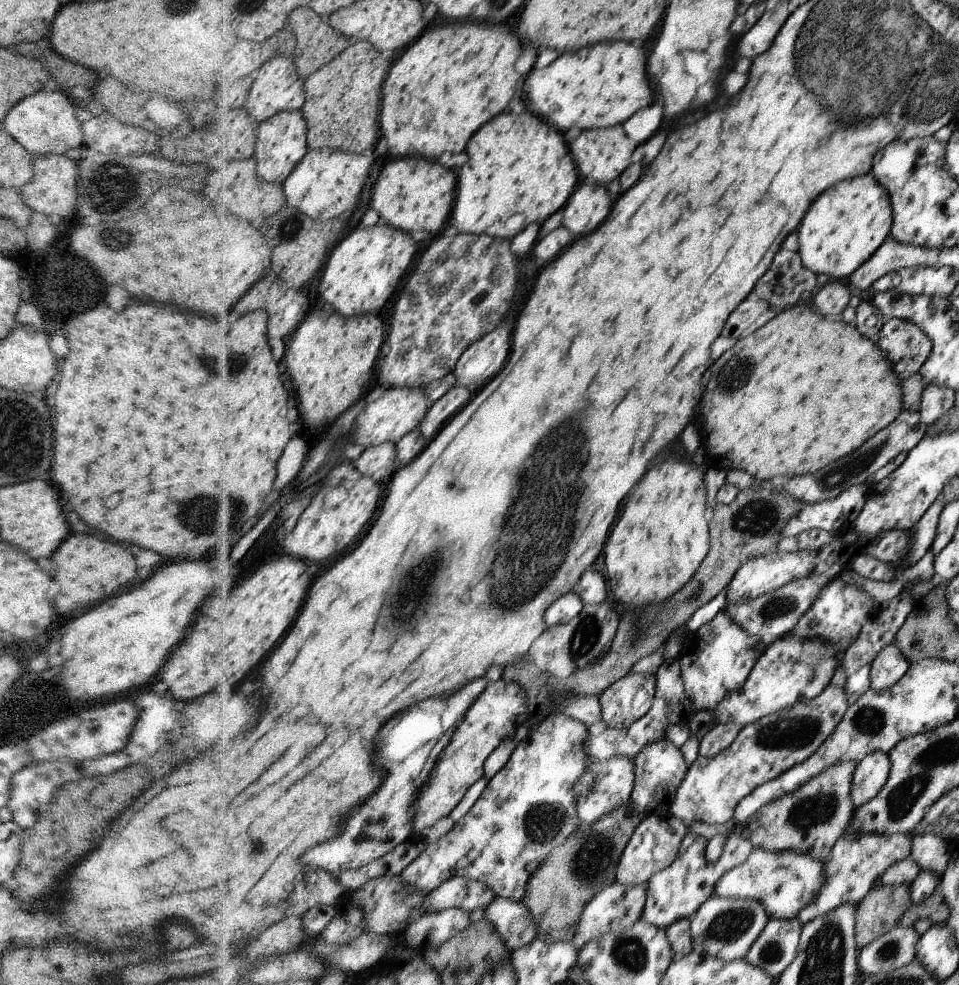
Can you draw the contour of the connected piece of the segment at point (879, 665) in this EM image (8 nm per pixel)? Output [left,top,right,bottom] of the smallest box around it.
[871,641,910,691]

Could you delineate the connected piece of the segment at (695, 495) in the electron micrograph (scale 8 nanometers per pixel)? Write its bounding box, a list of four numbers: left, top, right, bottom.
[604,458,712,609]

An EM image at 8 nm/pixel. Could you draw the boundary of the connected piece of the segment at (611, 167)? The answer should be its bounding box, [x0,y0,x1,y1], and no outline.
[572,126,636,185]

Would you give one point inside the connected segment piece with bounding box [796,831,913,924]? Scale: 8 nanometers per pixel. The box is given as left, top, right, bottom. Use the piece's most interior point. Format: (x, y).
(857, 860)

